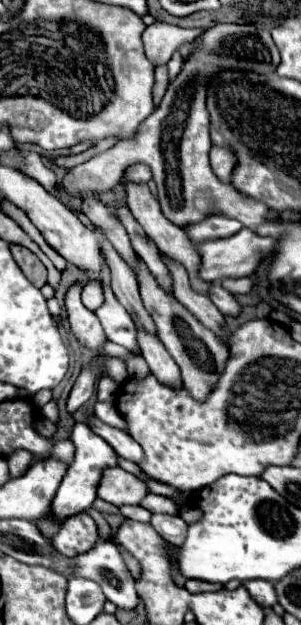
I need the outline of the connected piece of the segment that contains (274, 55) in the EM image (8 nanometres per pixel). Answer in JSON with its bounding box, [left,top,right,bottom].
[63,25,279,229]

